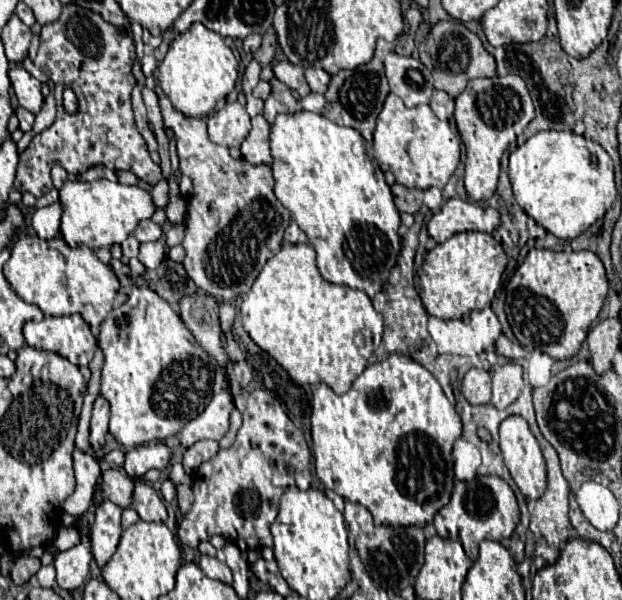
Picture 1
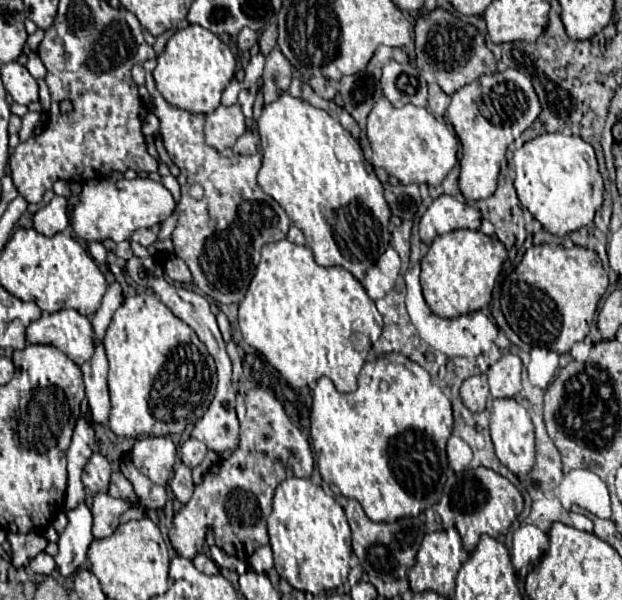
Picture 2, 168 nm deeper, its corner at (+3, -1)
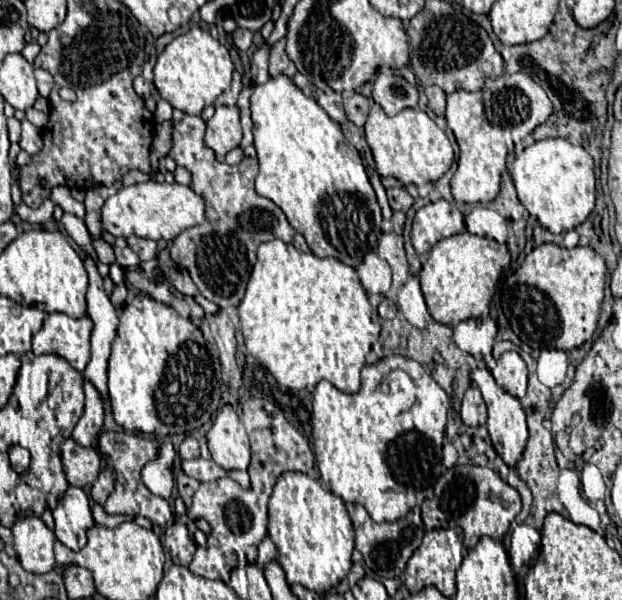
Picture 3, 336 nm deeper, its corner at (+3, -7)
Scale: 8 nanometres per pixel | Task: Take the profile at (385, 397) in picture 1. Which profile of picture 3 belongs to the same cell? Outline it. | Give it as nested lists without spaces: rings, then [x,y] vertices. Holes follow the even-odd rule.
[[[386,356],[376,364],[364,366],[358,394],[340,392],[328,380],[318,382],[314,392],[312,438],[322,482],[344,502],[362,504],[376,522],[394,522],[406,516],[412,506],[420,506],[432,496],[434,484],[442,474],[442,438],[448,408],[448,394],[418,362],[406,356]]]

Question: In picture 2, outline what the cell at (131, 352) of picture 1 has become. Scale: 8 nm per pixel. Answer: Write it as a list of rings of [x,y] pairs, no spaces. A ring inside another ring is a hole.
[[[144,292],[126,298],[114,312],[102,344],[110,362],[108,388],[112,410],[108,426],[116,436],[136,438],[142,434],[164,436],[168,432],[182,432],[212,402],[216,382],[214,360],[194,330],[176,318],[154,294]]]

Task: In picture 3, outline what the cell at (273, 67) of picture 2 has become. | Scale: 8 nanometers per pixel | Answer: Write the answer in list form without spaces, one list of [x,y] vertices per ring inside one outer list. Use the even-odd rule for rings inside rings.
[[[280,38],[270,52],[270,76],[278,76],[278,74],[286,74],[286,76],[294,76],[296,74],[296,66],[294,62],[286,56],[286,38]]]

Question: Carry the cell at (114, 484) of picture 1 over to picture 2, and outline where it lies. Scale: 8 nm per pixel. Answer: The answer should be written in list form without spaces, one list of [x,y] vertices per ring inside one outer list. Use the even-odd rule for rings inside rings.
[[[92,454],[90,462],[82,472],[82,482],[92,492],[108,492],[110,476],[112,476],[112,468],[108,460],[102,454]]]

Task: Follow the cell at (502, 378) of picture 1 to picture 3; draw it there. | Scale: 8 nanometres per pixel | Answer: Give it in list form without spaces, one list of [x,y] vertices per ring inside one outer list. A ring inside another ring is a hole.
[[[506,352],[498,358],[496,366],[490,370],[494,380],[506,388],[516,398],[522,398],[526,394],[526,384],[528,384],[528,368],[526,362],[520,358],[518,352]]]

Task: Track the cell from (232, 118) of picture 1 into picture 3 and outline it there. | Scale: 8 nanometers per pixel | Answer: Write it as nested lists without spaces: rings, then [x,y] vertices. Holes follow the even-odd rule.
[[[216,106],[214,116],[206,122],[206,146],[224,156],[242,140],[240,116],[236,106]]]

